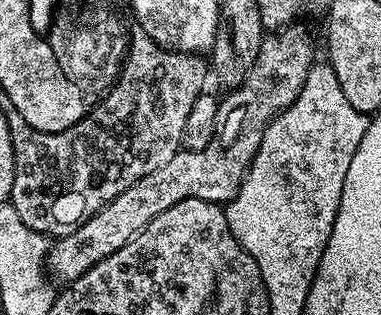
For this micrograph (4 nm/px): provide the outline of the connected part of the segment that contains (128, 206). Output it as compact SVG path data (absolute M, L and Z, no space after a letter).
M293 24L277 33L275 36L265 37L261 48L258 49L257 59L254 60L253 67L249 74L242 81L240 87L235 90L229 90L224 94L220 107L218 108L218 124L216 125L216 134L206 144L206 148L201 150L181 149L180 153L175 154L162 168L154 172L144 174L126 192L122 192L114 201L104 205L97 214L91 214L82 225L77 226L74 232L57 237L51 245L46 259L47 269L54 277L60 281L60 284L71 284L76 278L81 278L94 264L98 264L118 248L122 248L131 238L142 233L166 208L174 208L182 200L197 198L207 202L217 204L227 204L231 202L232 197L238 192L258 148L262 144L262 136L270 123L278 117L283 110L290 108L302 92L302 84L306 80L308 70L314 64L312 58L312 42L299 30L299 25Z

